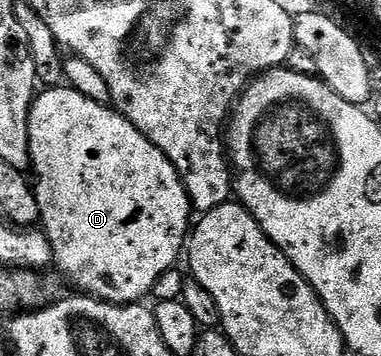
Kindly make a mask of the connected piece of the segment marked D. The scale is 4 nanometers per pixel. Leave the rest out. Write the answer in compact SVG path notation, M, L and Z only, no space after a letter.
M70 85L52 87L36 94L35 102L31 104L30 124L31 160L34 174L39 174L39 180L34 180L33 183L36 201L40 205L42 220L45 223L47 221L45 234L53 244L54 260L67 274L68 281L75 286L72 288L78 289L84 295L93 295L96 299L104 299L106 303L122 305L146 300L146 295L150 296L154 292L159 278L178 264L175 262L181 259L184 254L185 244L188 242L189 232L193 227L191 197L187 194L187 184L183 183L179 171L169 161L169 157L165 157L165 153L161 153L161 149L157 149L157 145L153 145L153 141L149 141L149 137L141 134L125 116L119 114L114 106L91 100Z

